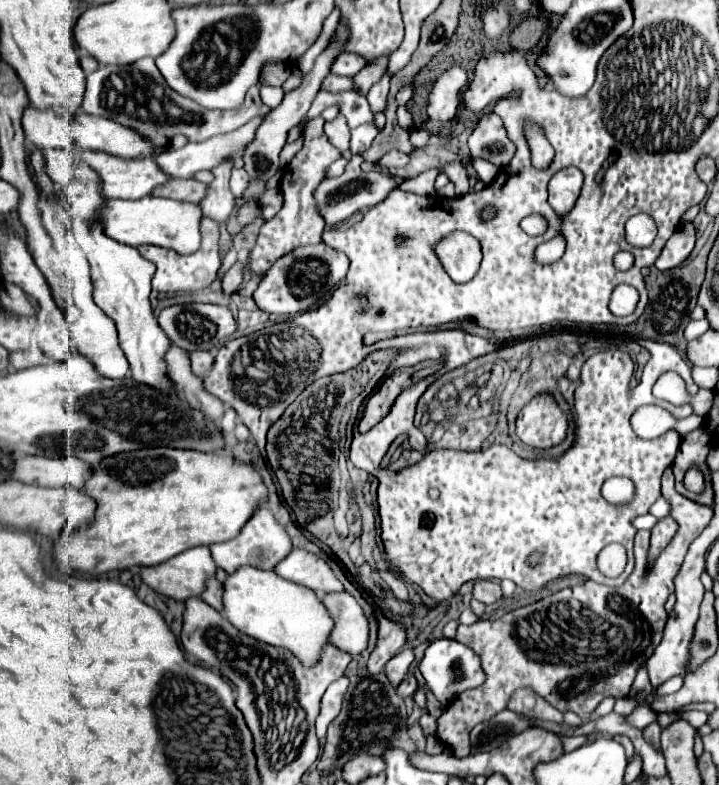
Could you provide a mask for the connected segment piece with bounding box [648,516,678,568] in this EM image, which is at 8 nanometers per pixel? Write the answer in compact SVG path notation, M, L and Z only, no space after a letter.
M666 516L662 520L656 522L656 526L652 528L652 538L650 538L650 550L648 550L648 568L652 566L652 562L656 560L656 556L670 544L672 536L676 534L678 530L678 524Z

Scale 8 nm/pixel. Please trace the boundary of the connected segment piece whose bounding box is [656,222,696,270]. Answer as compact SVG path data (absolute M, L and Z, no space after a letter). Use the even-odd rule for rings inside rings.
M686 222L674 232L668 240L668 244L664 246L662 254L656 260L656 268L658 270L670 270L680 266L688 254L692 252L696 242L696 230L692 223Z

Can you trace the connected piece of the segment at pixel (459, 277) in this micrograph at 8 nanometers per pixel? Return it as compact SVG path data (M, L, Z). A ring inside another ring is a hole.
M452 232L438 246L436 254L454 282L468 282L478 272L482 252L480 242L464 232Z

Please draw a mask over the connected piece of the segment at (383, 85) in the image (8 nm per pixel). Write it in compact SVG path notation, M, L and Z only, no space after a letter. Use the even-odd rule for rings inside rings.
M386 72L380 78L380 82L376 82L370 88L370 92L366 94L366 100L368 100L368 104L370 104L372 110L384 110L384 106L386 106L386 94L388 94L388 88L390 88L390 78L392 76Z

